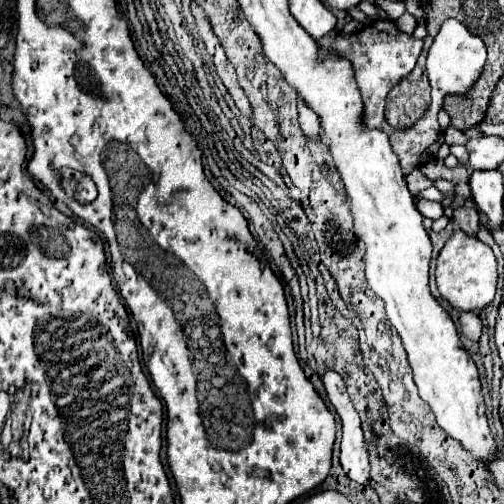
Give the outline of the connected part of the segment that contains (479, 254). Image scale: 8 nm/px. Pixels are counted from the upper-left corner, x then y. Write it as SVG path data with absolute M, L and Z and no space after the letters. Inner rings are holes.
M457 229L449 237L449 241L445 243L445 247L437 257L437 269L435 269L437 289L443 299L447 299L455 309L461 309L461 311L475 311L489 305L495 297L497 275L499 275L497 259L491 247L479 241L477 237L463 233L461 229Z

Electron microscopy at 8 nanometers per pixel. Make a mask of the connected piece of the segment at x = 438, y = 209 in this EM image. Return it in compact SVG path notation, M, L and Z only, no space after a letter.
M419 199L417 201L417 209L423 217L427 219L439 219L443 215L443 205L437 201L427 201L427 199Z

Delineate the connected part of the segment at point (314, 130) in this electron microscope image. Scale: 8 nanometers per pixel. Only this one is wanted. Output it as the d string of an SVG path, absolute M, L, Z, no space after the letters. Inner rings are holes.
M299 101L299 121L301 121L301 129L309 139L321 139L321 127L319 127L319 119L317 115L307 109L307 105L303 101Z

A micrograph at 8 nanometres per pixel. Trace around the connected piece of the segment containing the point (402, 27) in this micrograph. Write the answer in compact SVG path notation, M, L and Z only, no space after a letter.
M405 13L405 15L401 15L397 21L393 21L395 23L395 27L399 29L399 31L403 31L403 33L413 33L413 29L415 29L415 25L417 25L417 19L411 15L411 13Z

